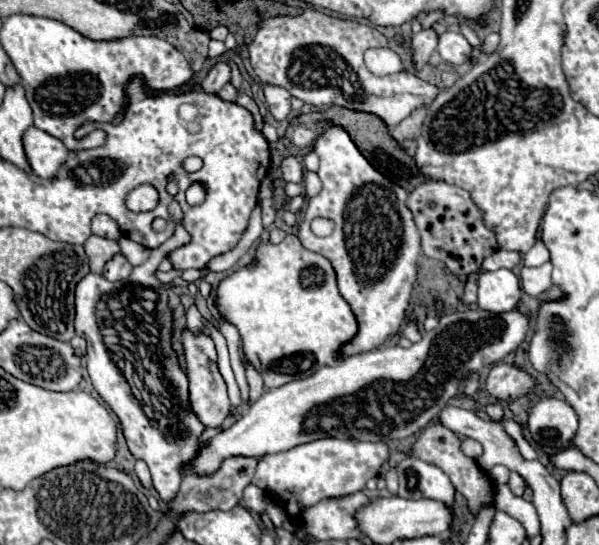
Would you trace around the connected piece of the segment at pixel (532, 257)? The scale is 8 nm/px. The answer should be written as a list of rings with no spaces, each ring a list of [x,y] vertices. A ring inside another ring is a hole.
[[[538,238],[538,242],[532,246],[532,250],[524,256],[524,266],[540,266],[550,260],[550,252],[544,246],[544,242]]]

